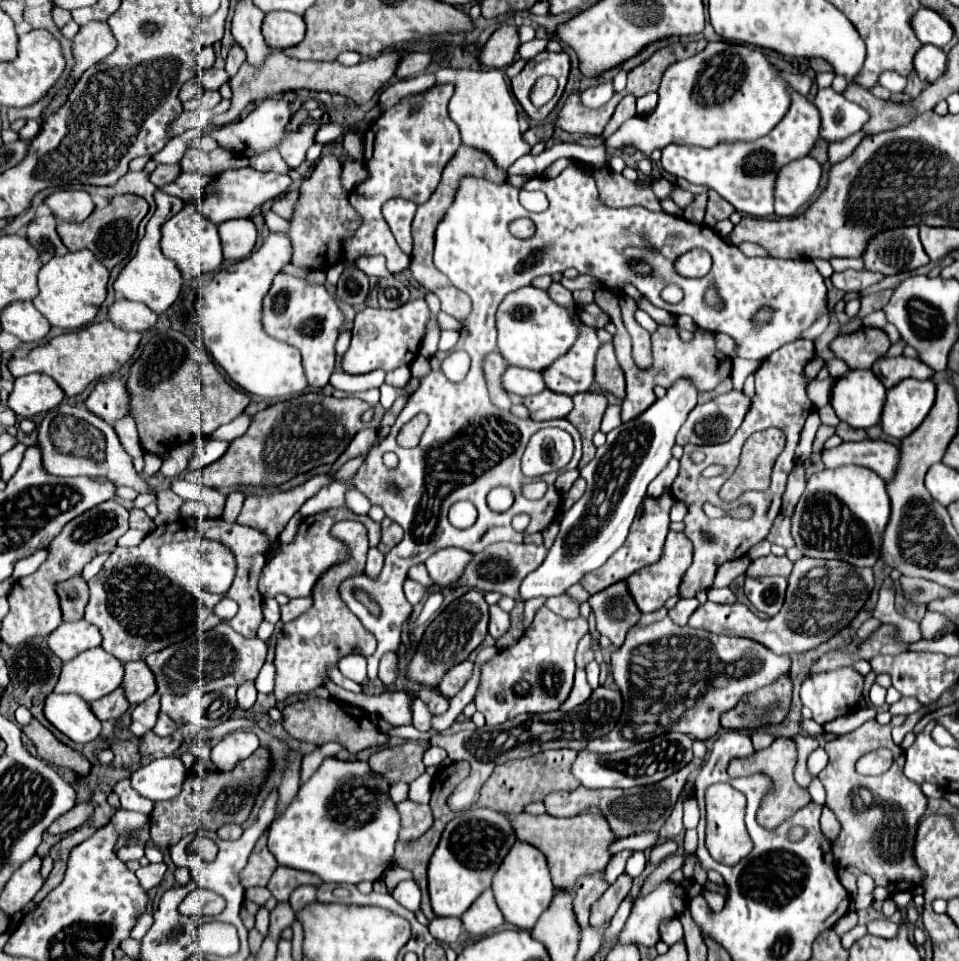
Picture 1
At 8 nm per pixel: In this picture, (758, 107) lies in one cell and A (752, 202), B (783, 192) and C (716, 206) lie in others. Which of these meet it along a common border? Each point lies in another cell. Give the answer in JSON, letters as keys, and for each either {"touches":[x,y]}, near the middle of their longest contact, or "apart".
{"A":{"touches":[739,140]},"B":"apart","C":"apart"}

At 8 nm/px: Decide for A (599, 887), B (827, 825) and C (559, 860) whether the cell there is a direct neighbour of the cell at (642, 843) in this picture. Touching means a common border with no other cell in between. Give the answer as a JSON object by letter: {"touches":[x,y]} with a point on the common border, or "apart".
{"A":"apart","B":"apart","C":{"touches":[611,844]}}

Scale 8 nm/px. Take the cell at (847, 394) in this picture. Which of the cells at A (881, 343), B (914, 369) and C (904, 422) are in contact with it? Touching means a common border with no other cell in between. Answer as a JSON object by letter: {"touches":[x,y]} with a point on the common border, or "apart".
{"A":{"touches":[860,368]},"B":{"touches":[878,378]},"C":{"touches":[882,406]}}

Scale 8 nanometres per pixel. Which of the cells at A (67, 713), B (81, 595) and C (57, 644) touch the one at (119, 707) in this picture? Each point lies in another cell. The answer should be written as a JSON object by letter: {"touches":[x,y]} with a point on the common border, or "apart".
{"A":{"touches":[94,714]},"B":"apart","C":"apart"}

